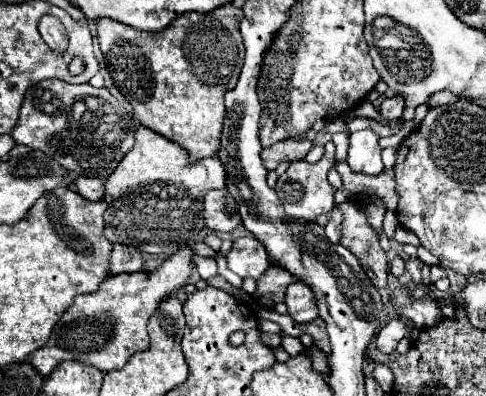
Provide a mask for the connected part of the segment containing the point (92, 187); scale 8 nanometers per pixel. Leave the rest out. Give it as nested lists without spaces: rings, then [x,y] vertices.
[[[78,178],[74,182],[76,190],[80,196],[84,196],[86,200],[102,200],[104,198],[104,180],[98,180],[98,178]]]

